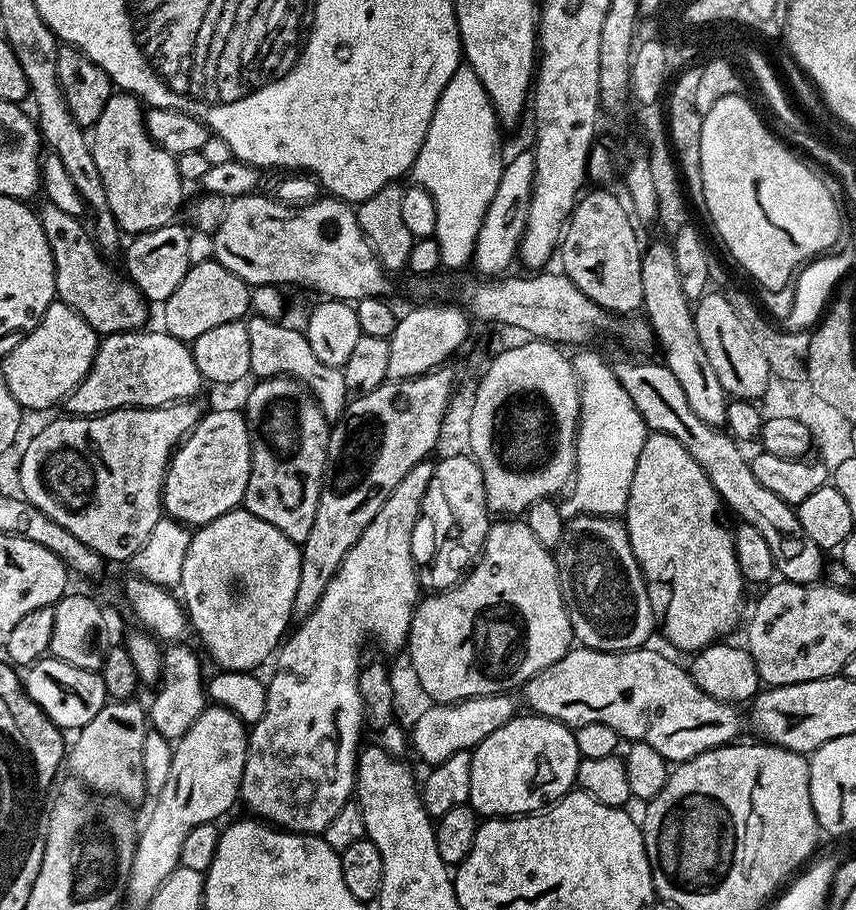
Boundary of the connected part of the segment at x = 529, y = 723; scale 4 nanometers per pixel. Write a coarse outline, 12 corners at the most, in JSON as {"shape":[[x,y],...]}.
{"shape":[[517,714],[471,749],[468,804],[535,814],[576,783],[569,725]]}

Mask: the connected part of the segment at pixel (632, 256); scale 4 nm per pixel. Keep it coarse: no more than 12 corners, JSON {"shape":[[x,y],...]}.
{"shape":[[607,187],[585,191],[559,267],[608,312],[641,311],[642,243]]}

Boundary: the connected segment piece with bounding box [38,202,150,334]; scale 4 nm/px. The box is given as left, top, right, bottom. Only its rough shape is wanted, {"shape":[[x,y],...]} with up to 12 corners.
{"shape":[[38,208],[56,294],[97,334],[145,327],[149,301],[77,217]]}

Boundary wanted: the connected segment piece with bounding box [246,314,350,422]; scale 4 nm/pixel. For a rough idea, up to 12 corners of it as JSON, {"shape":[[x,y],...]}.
{"shape":[[257,314],[246,320],[250,373],[299,380],[335,422],[350,393],[307,335]]}

